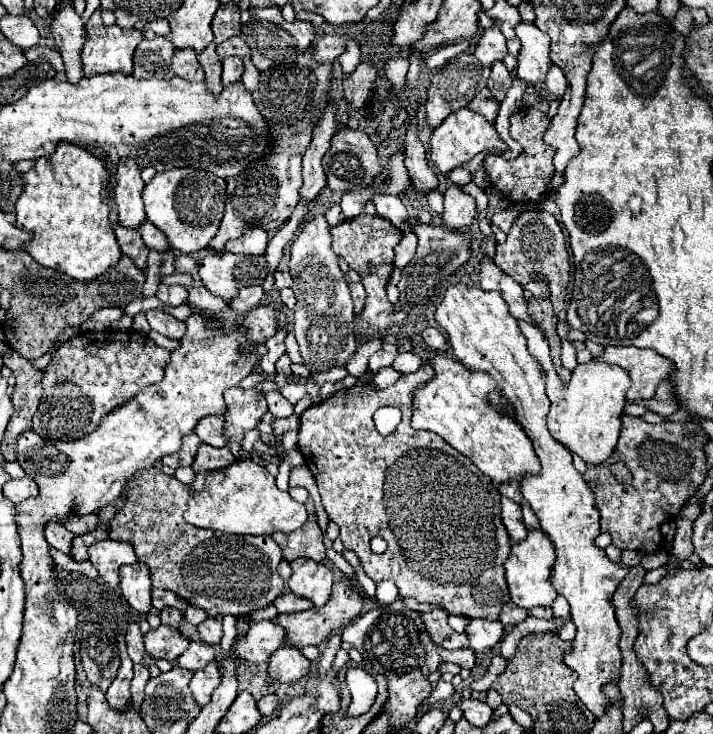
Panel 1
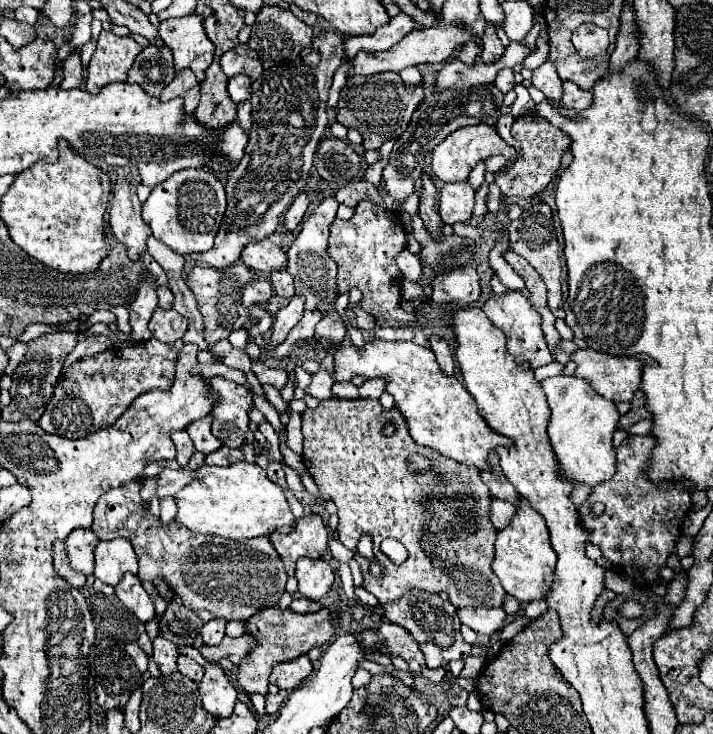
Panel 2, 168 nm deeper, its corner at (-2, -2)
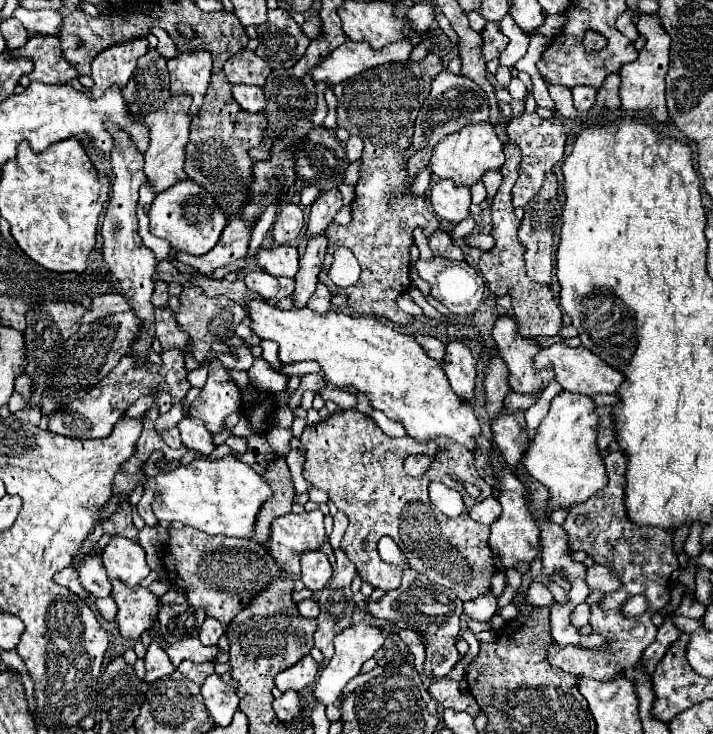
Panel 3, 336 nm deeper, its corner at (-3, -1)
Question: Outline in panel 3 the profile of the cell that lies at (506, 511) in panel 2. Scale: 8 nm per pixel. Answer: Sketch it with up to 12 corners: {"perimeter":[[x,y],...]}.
{"perimeter":[[488,497],[470,509],[474,521],[492,525],[500,517],[500,503]]}

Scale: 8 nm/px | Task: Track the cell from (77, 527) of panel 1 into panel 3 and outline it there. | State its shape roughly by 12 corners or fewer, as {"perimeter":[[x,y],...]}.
{"perimeter":[[92,549],[80,559],[78,581],[94,597],[110,595],[100,555]]}

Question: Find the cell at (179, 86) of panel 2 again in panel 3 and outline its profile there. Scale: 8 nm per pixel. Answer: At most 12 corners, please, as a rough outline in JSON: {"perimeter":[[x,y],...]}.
{"perimeter":[[192,99],[148,113],[144,173],[156,193],[186,179]]}

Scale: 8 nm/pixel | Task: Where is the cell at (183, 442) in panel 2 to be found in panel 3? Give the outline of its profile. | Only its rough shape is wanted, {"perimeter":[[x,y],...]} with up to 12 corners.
{"perimeter":[[176,427],[166,429],[162,439],[170,449],[182,449],[180,433]]}

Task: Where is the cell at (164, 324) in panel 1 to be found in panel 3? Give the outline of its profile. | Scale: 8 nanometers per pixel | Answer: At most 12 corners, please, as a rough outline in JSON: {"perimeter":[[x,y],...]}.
{"perimeter":[[156,309],[154,331],[162,349],[184,349],[188,333],[172,309]]}

